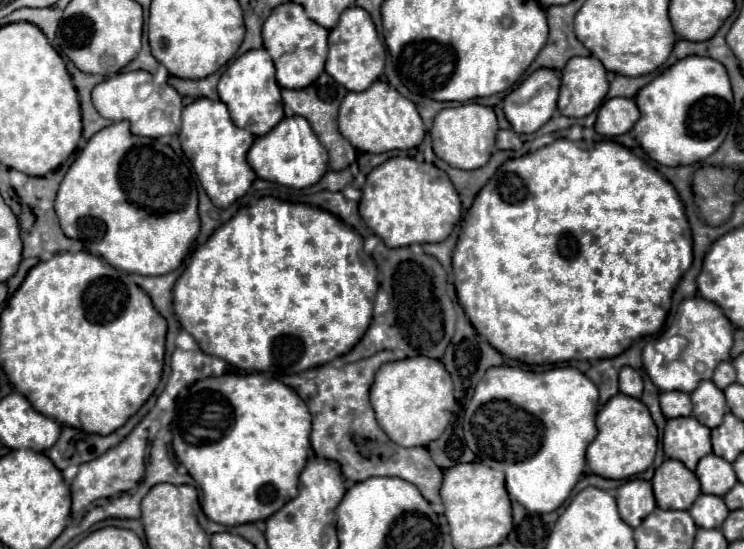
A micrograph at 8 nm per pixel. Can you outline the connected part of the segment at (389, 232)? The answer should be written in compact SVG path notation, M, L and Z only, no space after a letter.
M390 158L368 174L366 186L362 188L360 216L366 222L366 226L384 240L388 248L400 248L400 246L410 246L410 244L446 240L462 216L462 204L450 178L442 170L438 170L434 164L416 162L414 158Z

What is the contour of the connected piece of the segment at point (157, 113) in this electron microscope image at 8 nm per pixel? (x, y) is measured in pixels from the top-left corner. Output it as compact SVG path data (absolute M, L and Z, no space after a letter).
M144 70L138 72L122 72L114 78L108 78L96 86L92 92L92 102L98 114L104 114L104 118L112 122L128 120L130 130L136 136L148 136L148 138L160 138L164 134L172 134L180 130L180 112L182 112L182 96L168 84L156 88L148 98L138 98L138 88L146 82L150 82L152 76Z

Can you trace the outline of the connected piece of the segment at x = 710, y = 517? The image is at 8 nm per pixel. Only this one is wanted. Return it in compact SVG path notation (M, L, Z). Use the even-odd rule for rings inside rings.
M700 494L690 508L690 514L700 528L720 528L724 518L728 516L728 508L724 506L724 500L720 496Z

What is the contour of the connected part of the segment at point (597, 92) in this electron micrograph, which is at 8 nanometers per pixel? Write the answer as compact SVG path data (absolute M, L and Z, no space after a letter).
M570 58L562 70L558 110L564 116L584 118L602 104L606 92L606 70L598 58Z

